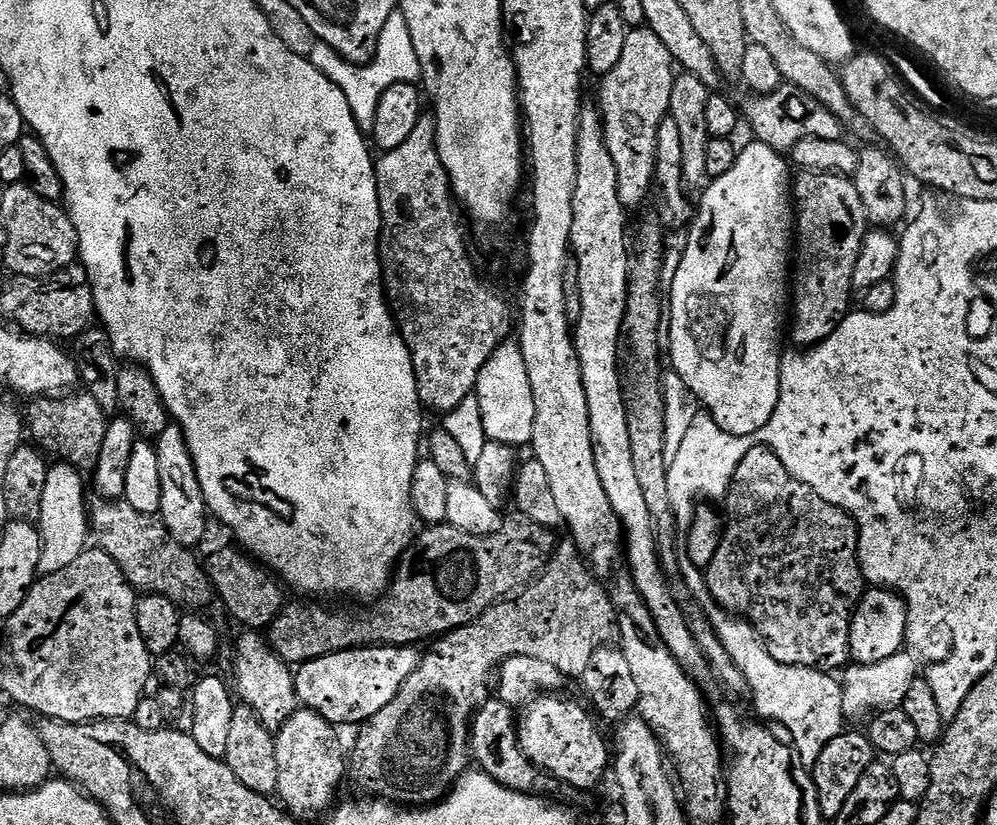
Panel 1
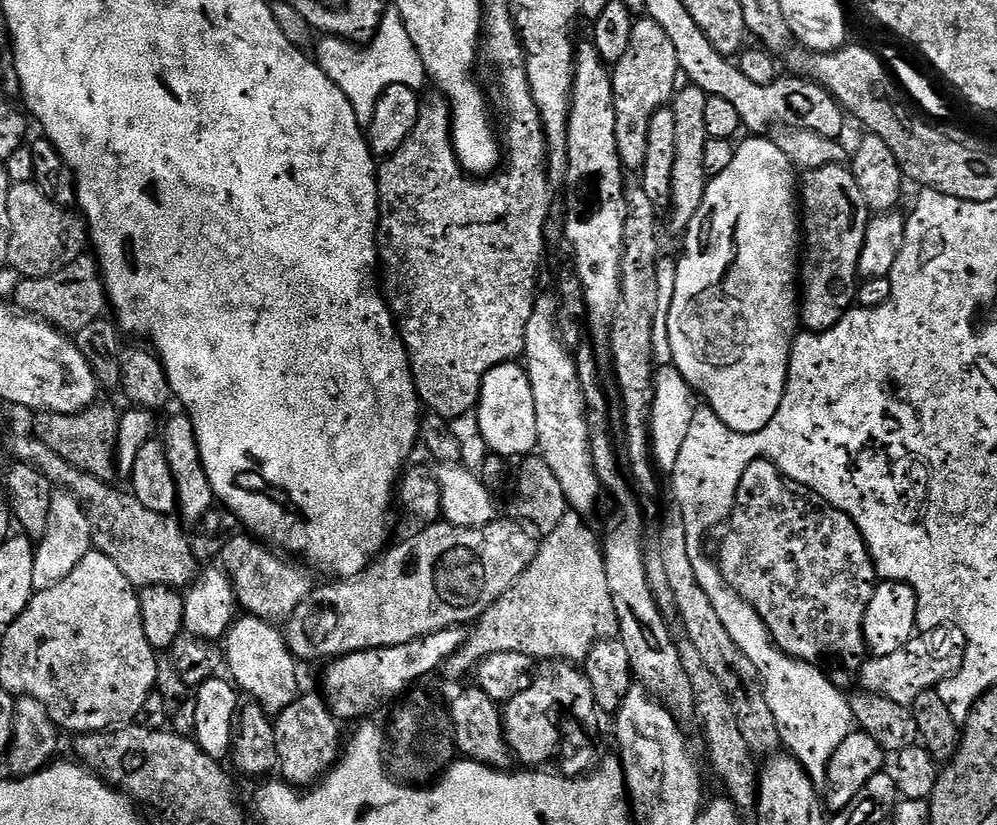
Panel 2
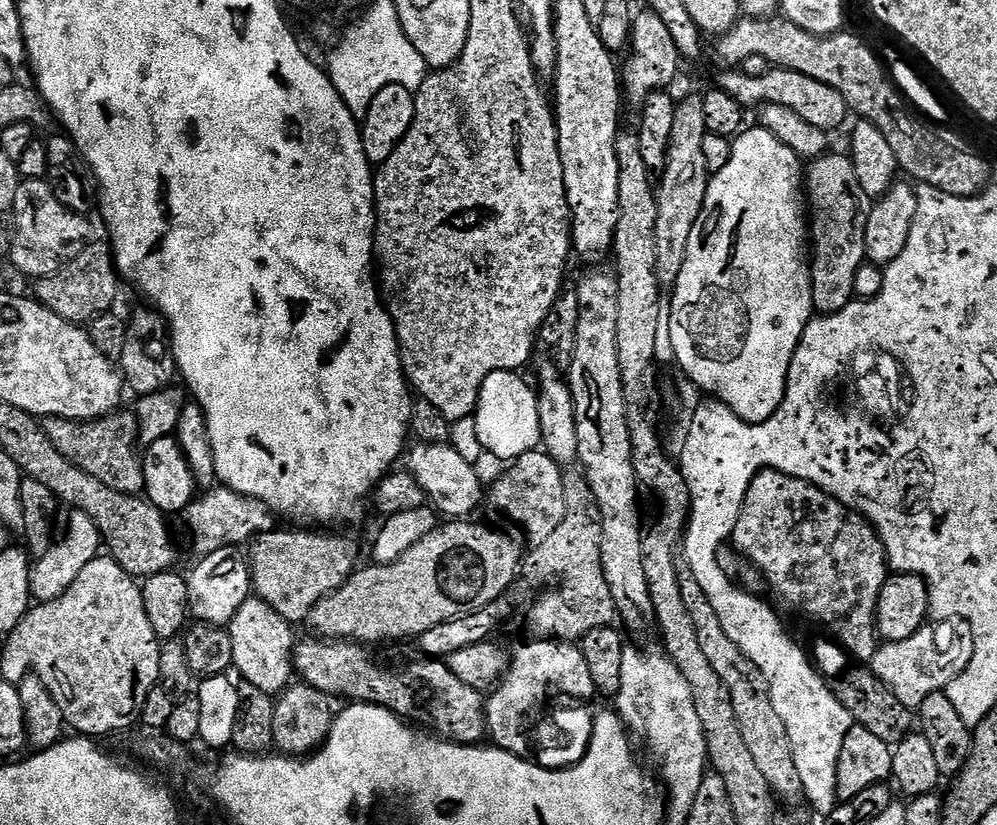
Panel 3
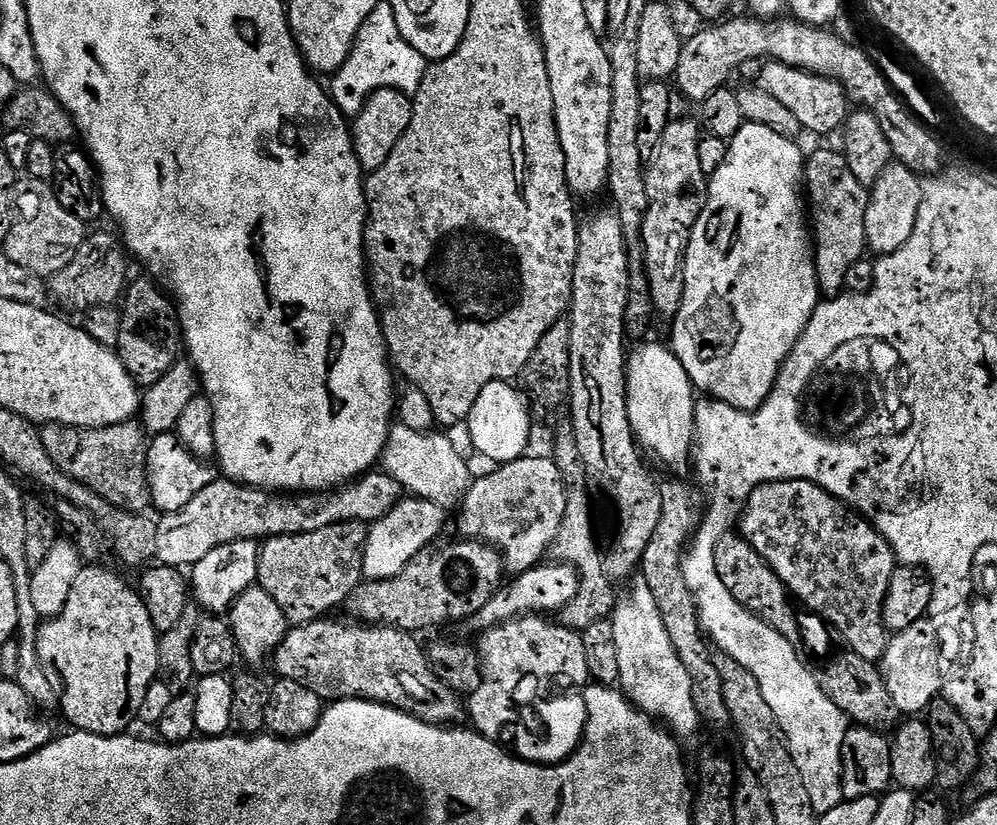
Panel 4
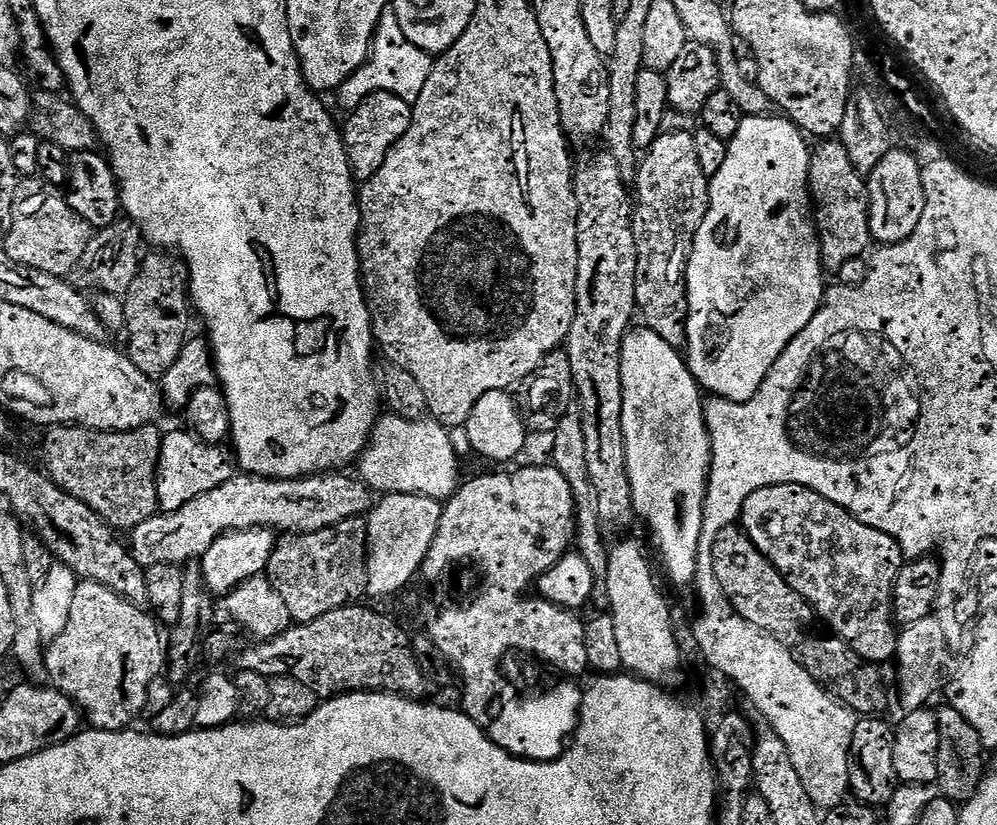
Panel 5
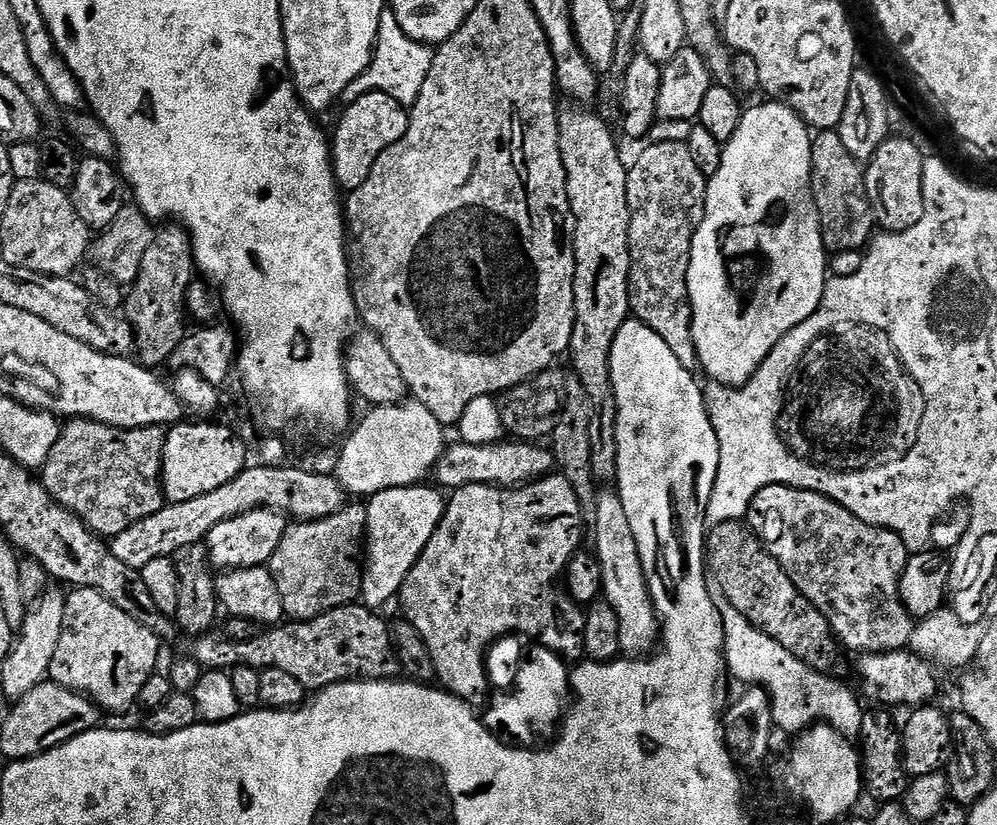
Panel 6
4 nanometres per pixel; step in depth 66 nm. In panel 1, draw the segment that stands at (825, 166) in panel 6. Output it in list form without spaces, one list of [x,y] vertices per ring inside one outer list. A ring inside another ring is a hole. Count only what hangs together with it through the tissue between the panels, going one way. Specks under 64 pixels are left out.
[[[801,171],[794,180],[794,200],[798,205],[798,243],[794,248],[794,312],[796,325],[791,325],[790,336],[800,346],[815,346],[842,323],[853,307],[854,268],[862,250],[864,239],[870,231],[866,206],[862,206],[862,194],[858,194],[855,179],[836,176],[832,172]]]

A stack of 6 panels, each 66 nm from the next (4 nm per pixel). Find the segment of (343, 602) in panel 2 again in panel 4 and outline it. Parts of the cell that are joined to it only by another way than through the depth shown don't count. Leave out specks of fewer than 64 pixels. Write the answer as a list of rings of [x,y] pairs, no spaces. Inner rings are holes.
[[[460,538],[457,541],[457,544],[448,544],[438,549],[433,556],[431,551],[423,551],[400,574],[389,580],[361,582],[348,596],[347,615],[365,624],[382,624],[413,634],[420,634],[423,628],[436,628],[447,620],[467,621],[468,617],[482,610],[482,606],[486,606],[486,602],[490,602],[493,594],[501,588],[506,569],[501,553],[493,545],[476,538]]]

